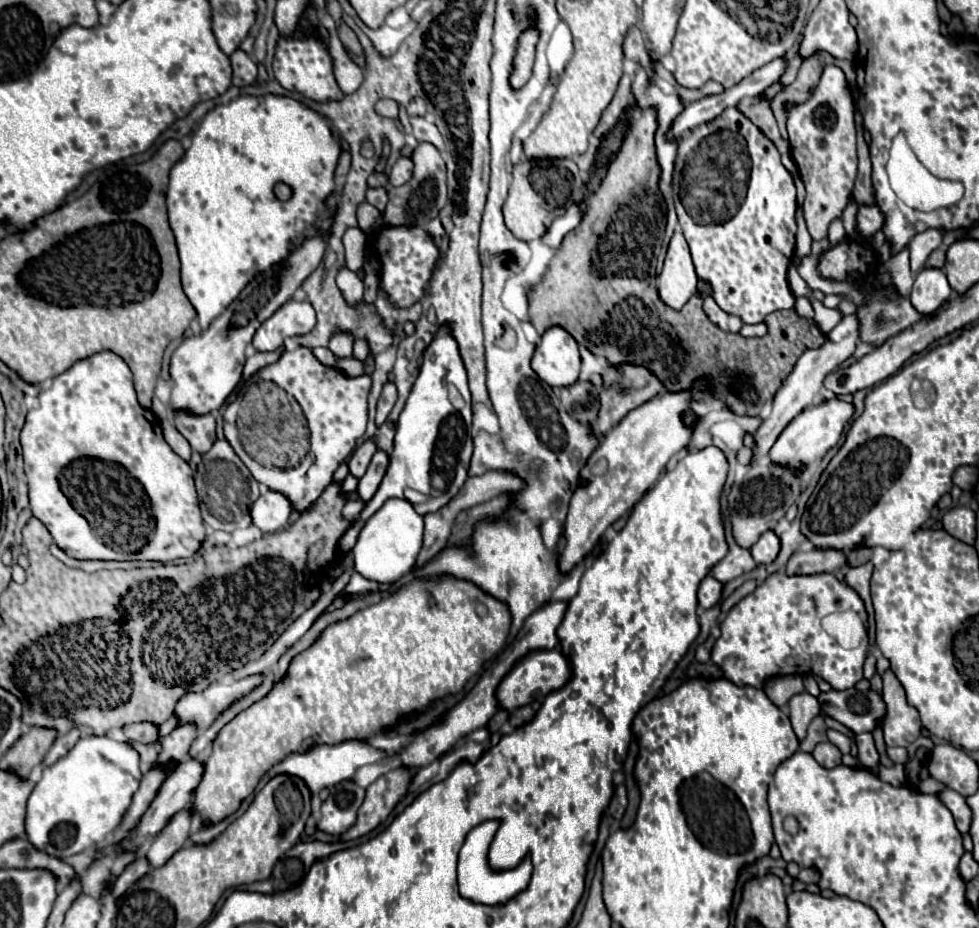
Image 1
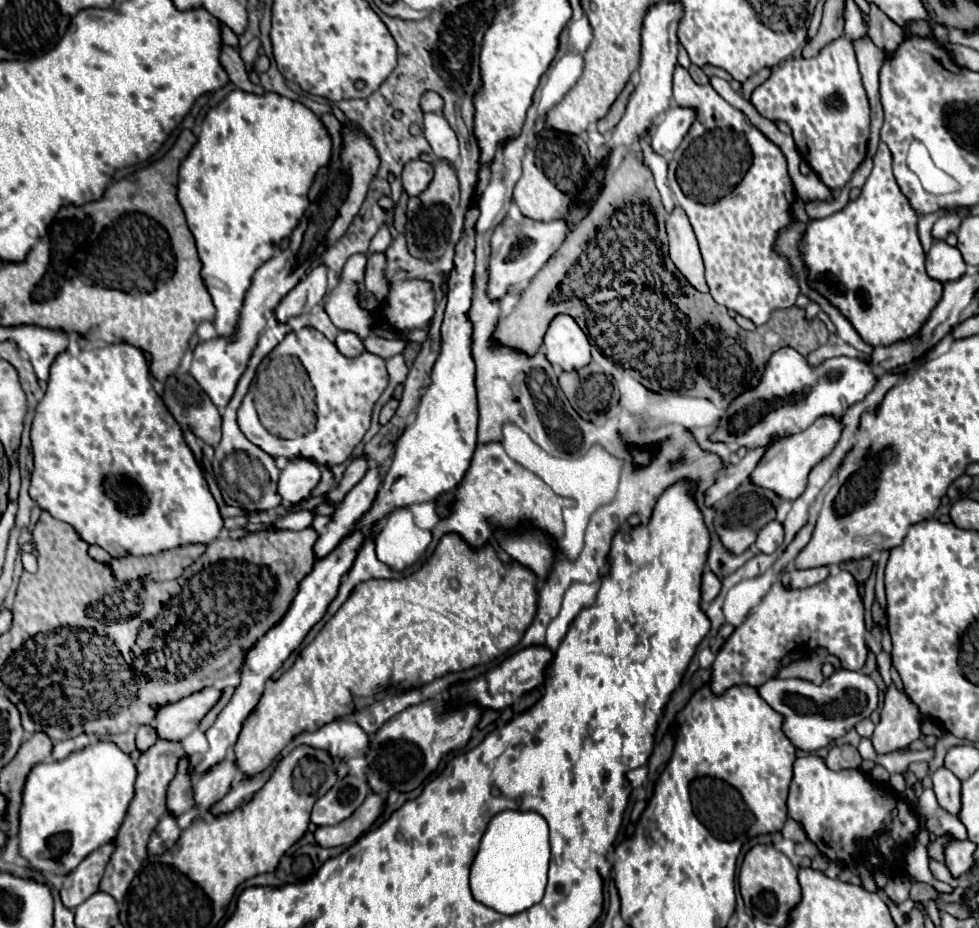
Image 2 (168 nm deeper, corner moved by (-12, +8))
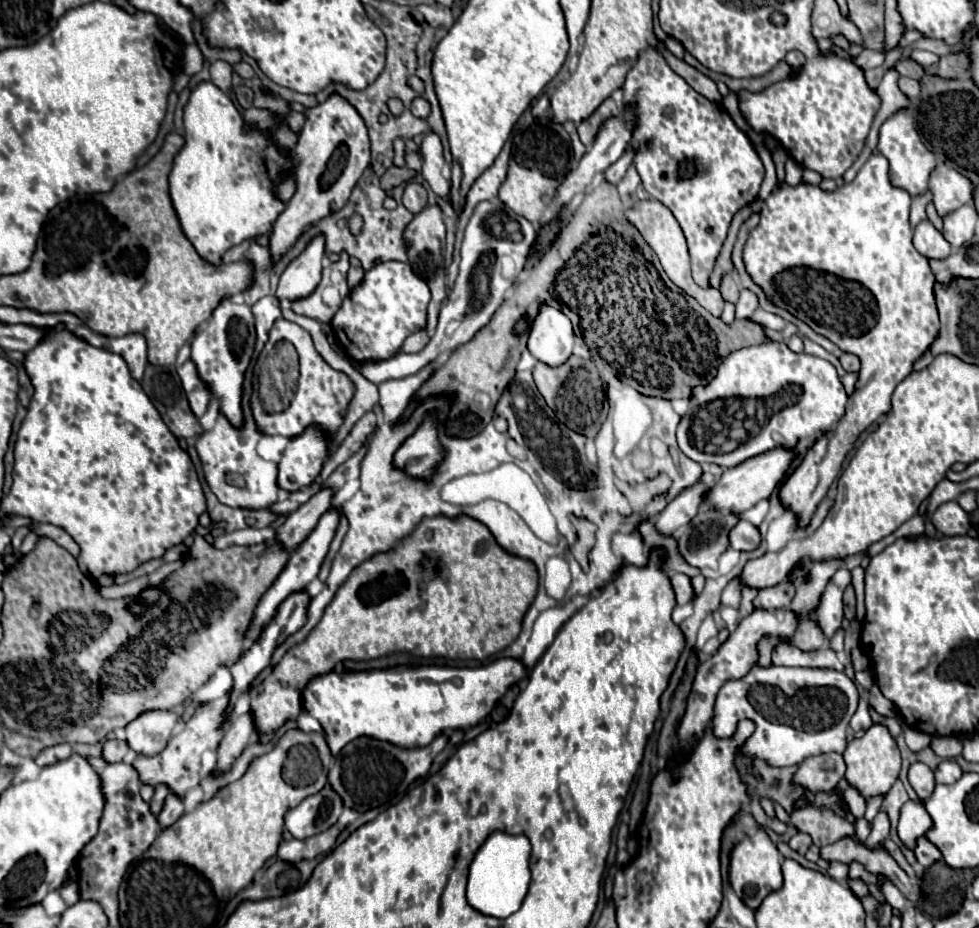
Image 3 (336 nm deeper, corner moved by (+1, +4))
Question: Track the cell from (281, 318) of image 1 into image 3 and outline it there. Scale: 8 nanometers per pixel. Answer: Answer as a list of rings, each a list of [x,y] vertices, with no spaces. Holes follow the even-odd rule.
[[[323,233],[315,235],[297,259],[293,259],[279,277],[277,297],[279,299],[303,299],[313,293],[321,279],[321,259],[325,255]]]

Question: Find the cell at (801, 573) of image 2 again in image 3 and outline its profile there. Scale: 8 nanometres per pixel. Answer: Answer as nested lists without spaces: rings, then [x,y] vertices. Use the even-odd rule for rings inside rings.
[[[785,581],[777,587],[767,587],[757,593],[753,599],[755,609],[765,609],[765,611],[777,611],[777,609],[789,609],[791,599],[795,597],[795,587],[791,581]]]

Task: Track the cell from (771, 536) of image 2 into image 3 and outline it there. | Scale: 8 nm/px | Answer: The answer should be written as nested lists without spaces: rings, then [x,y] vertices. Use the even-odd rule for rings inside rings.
[[[739,519],[737,525],[729,531],[729,543],[731,543],[731,549],[737,549],[737,551],[753,551],[761,541],[761,535],[759,535],[759,529],[755,525],[751,525],[749,521],[745,519]]]

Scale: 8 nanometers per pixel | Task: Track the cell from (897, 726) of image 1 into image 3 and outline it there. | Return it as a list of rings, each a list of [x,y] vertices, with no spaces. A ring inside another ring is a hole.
[[[873,725],[863,737],[853,739],[847,745],[847,751],[843,753],[843,759],[845,759],[845,765],[847,765],[847,771],[845,771],[847,783],[853,789],[857,789],[865,799],[889,793],[889,789],[897,781],[899,769],[901,769],[901,755],[899,755],[897,743],[889,735],[889,731],[881,725]]]

